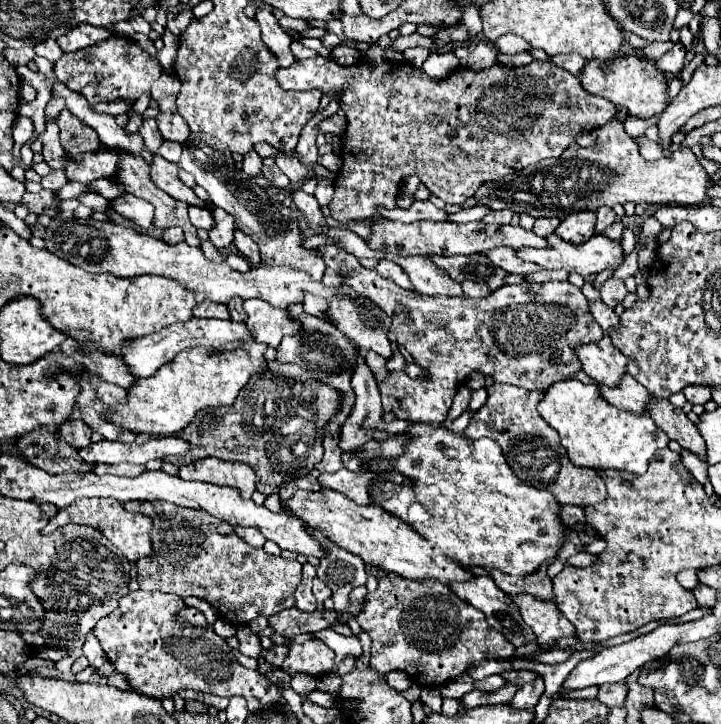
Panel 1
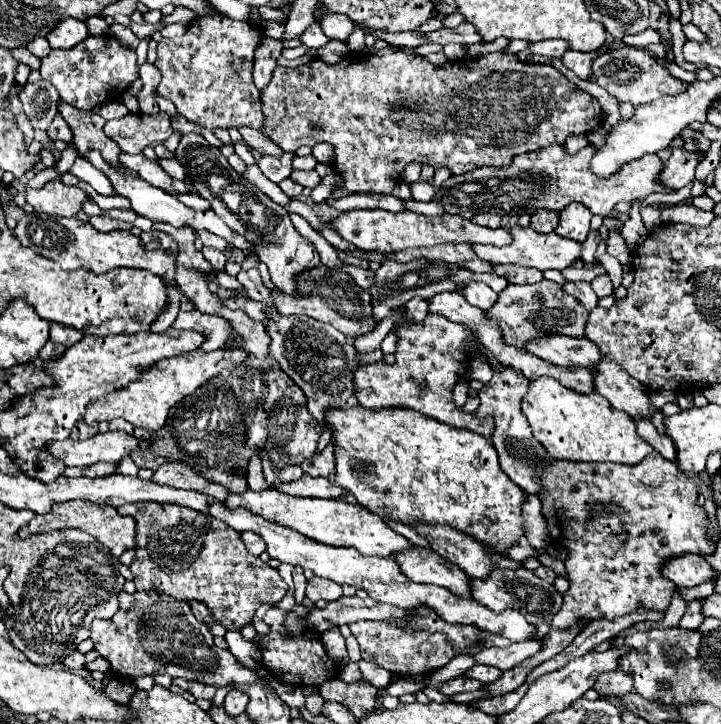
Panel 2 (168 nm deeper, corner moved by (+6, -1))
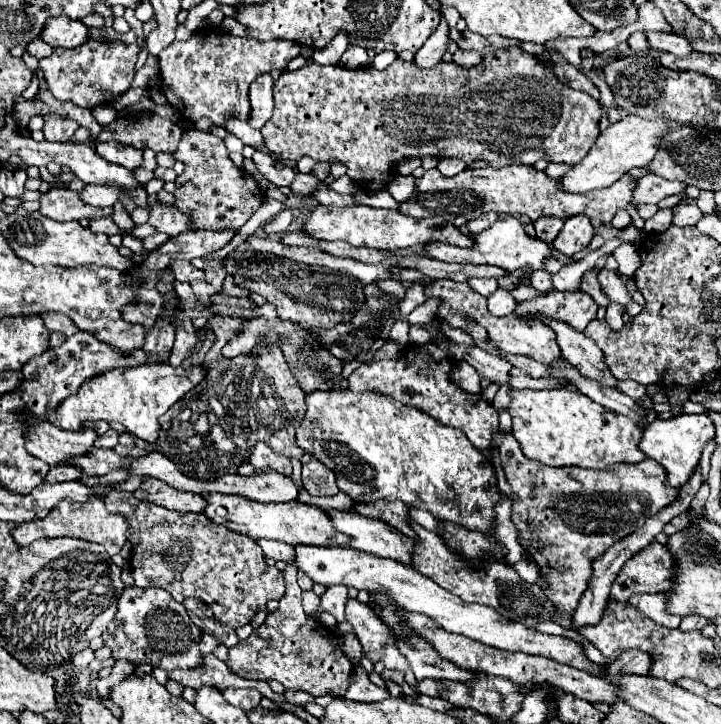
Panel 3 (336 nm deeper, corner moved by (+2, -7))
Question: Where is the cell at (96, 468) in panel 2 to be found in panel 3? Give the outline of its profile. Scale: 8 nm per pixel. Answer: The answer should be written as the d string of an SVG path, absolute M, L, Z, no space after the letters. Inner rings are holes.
M58 466L52 468L48 474L48 482L66 482L66 480L80 480L84 474L82 470L74 470L74 466Z

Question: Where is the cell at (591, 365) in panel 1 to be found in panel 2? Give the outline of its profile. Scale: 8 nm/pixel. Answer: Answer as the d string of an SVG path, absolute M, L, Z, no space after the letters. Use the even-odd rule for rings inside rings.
M562 334L542 336L540 340L528 340L524 350L562 368L592 368L602 358L598 346L588 338L570 338Z

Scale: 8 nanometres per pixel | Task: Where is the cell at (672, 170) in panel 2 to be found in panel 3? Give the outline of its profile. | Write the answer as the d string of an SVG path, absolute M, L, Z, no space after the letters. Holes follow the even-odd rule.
M646 174L638 178L638 186L634 190L634 206L638 204L658 204L662 198L672 194L684 194L686 184L676 180L666 180L656 174Z

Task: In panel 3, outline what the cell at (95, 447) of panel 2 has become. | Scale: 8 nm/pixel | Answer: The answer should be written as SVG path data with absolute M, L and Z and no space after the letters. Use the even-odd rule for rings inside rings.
M42 422L42 426L34 426L34 430L30 430L30 438L26 438L26 450L44 460L50 468L58 468L90 454L90 448L98 438L100 436L94 434L94 430L70 432Z

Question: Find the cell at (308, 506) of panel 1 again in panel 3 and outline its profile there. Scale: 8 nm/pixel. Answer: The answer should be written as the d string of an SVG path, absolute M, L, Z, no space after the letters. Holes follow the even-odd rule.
M204 494L208 498L210 506L206 506L206 514L212 522L224 524L232 532L244 534L252 540L258 538L270 538L286 544L310 544L310 546L348 546L350 538L342 532L338 532L332 526L330 514L322 508L308 506L302 502L286 502L286 504L262 504L256 500L240 498L240 496L228 496L228 494Z

